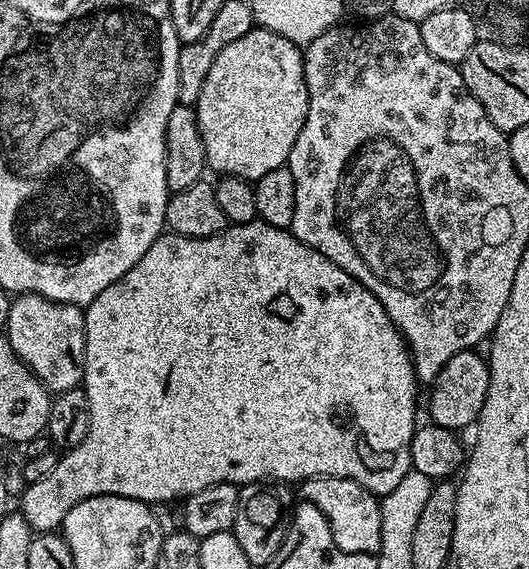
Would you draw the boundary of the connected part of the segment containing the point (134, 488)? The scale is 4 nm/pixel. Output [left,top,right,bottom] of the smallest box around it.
[18,218,418,533]

